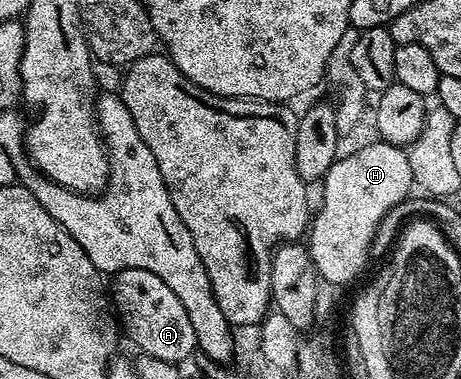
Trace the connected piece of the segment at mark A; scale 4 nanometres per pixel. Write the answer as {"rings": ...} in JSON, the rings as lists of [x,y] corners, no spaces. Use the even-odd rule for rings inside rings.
{"rings":[[[132,269],[114,273],[111,281],[111,300],[124,335],[139,348],[142,355],[159,361],[184,363],[198,349],[193,324],[177,294],[149,270]]]}

